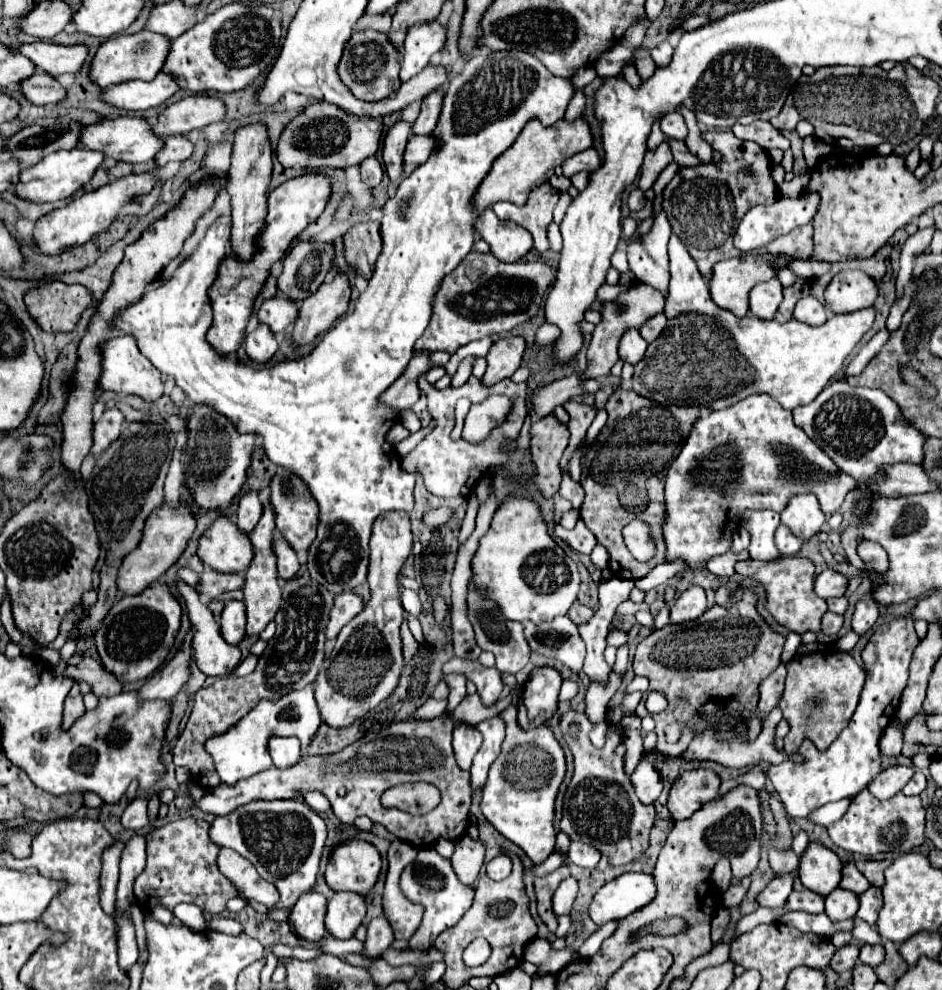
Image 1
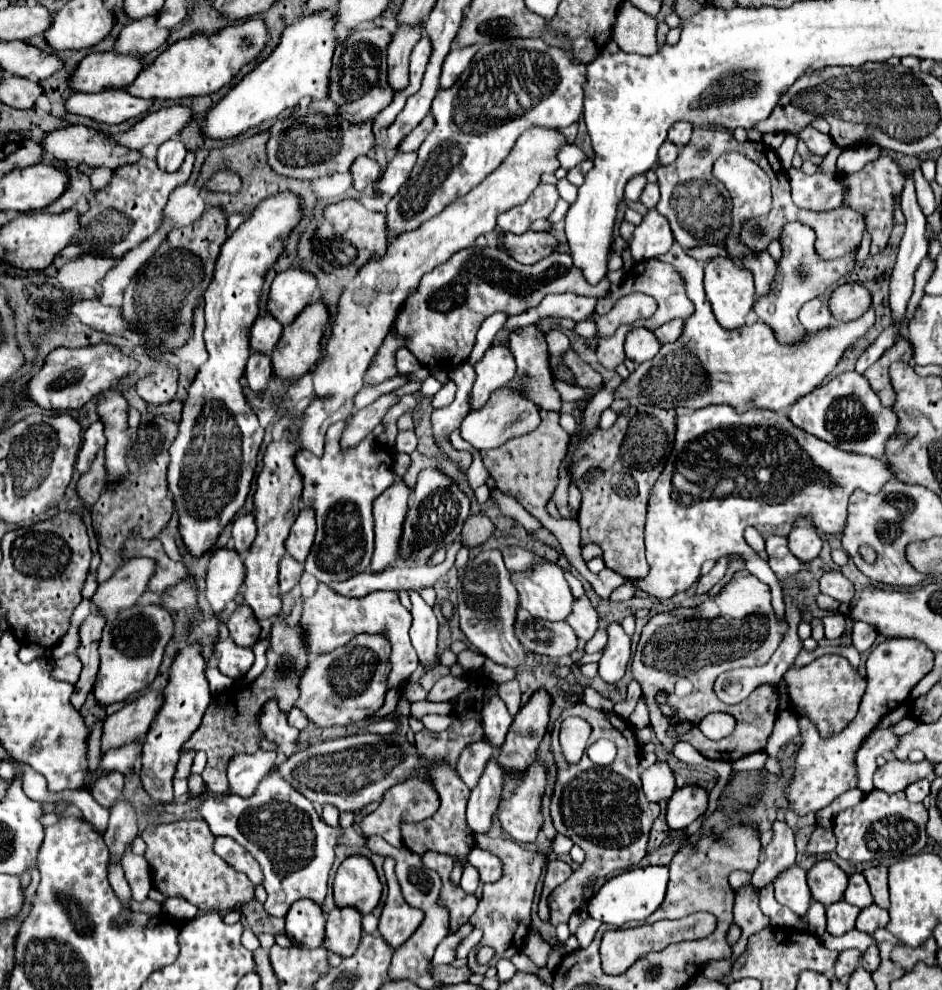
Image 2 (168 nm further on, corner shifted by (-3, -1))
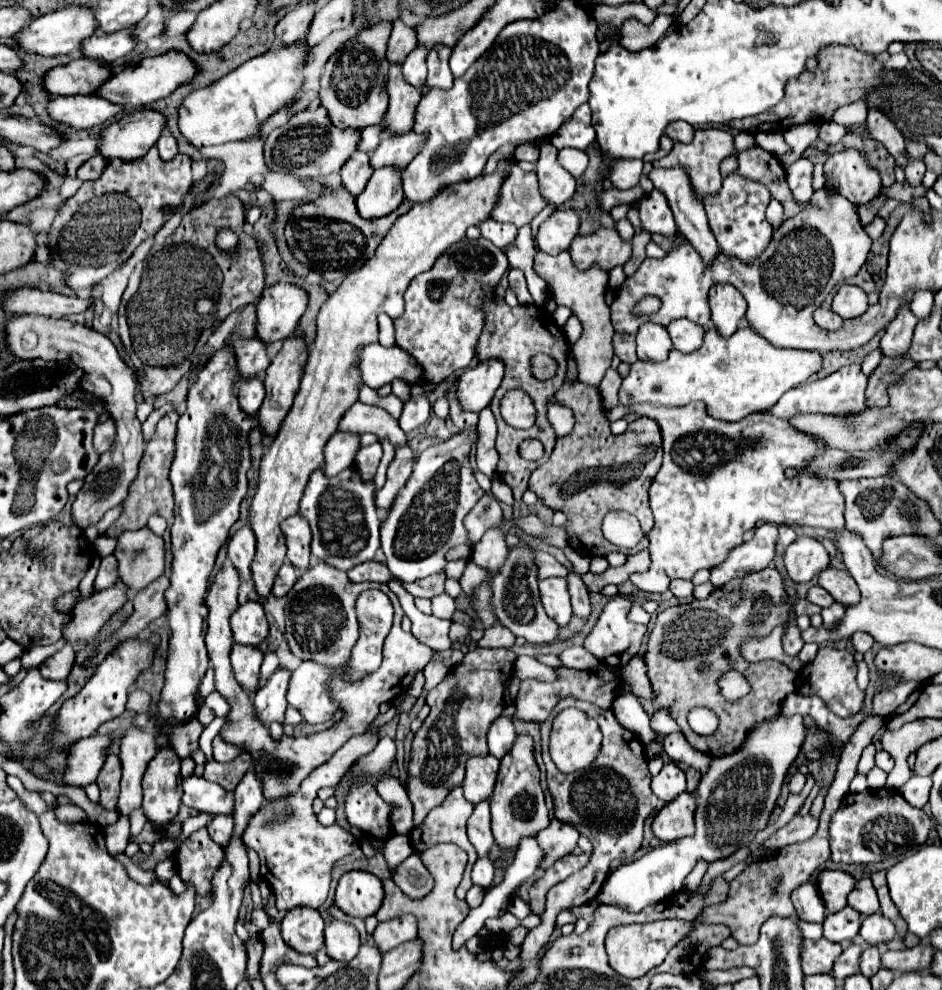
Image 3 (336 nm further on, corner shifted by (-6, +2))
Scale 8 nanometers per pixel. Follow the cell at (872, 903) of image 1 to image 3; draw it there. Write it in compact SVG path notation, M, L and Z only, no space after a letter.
M875 912L875 914L869 914L863 924L861 924L861 932L859 936L871 944L871 946L881 946L883 942L889 942L895 938L895 924L883 916L881 912Z

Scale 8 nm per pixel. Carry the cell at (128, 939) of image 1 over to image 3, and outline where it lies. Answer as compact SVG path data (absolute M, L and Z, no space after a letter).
M123 816L117 820L117 824L107 826L105 828L105 836L107 836L107 850L109 854L115 858L117 854L121 854L127 844L129 844L129 820L125 820Z

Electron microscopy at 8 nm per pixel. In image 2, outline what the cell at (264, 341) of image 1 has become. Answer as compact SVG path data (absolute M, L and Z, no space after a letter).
M254 353L250 355L248 363L246 363L246 381L248 381L248 387L254 391L254 393L264 393L266 391L266 385L270 381L270 375L272 375L272 365L270 365L270 359L266 355L260 355L260 353Z

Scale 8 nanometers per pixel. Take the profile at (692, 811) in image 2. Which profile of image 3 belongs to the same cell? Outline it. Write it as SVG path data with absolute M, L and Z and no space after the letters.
M681 792L675 800L665 804L653 818L653 832L663 842L673 842L695 832L695 794Z

